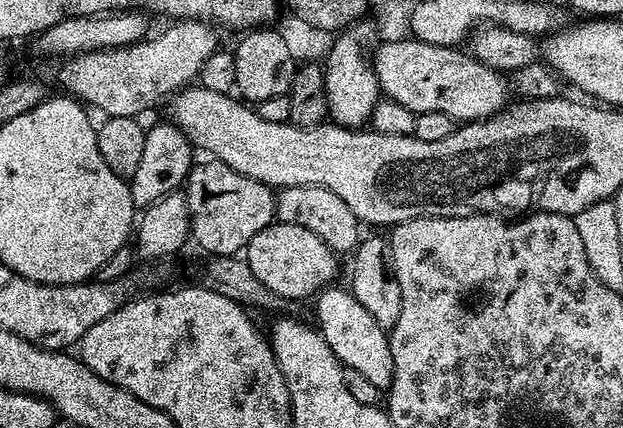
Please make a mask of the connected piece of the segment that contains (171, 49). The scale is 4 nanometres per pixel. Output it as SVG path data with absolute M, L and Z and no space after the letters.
M178 20L167 26L165 32L157 34L156 40L145 38L125 48L81 52L79 56L61 59L60 84L64 87L61 89L89 109L104 112L100 114L105 117L139 117L147 108L163 105L189 87L199 77L206 58L218 50L217 29L211 24L202 20Z

